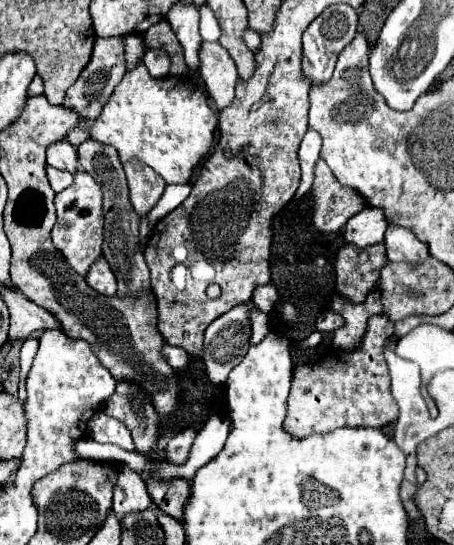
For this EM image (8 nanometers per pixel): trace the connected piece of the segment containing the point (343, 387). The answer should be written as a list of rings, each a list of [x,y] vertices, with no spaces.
[[[373,315],[357,349],[339,349],[325,367],[301,363],[293,375],[283,423],[285,431],[293,437],[307,437],[311,433],[327,433],[339,427],[383,427],[395,421],[399,407],[391,397],[391,379],[383,359],[383,345],[391,335],[393,323],[385,315]]]

